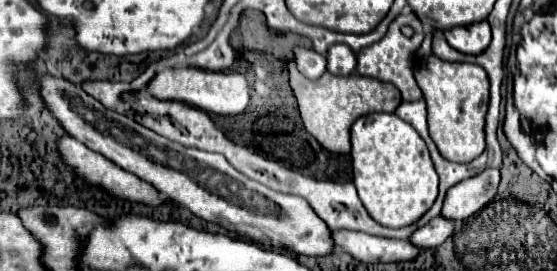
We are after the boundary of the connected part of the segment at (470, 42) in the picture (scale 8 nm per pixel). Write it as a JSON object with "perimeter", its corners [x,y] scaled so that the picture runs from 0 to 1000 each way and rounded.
{"perimeter":[[[876,77],[851,85],[844,100],[815,100],[801,114],[801,151],[808,173],[815,173],[826,196],[837,203],[858,203],[865,196],[880,159],[880,92]]]}

